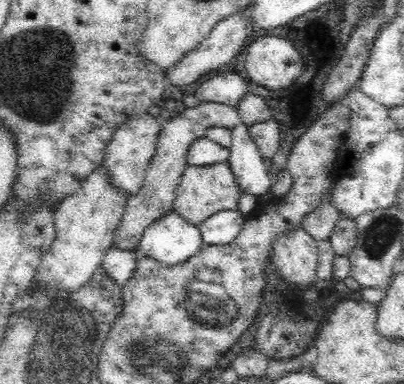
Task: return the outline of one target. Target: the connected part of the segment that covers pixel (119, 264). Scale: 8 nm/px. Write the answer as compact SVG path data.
M112 247L104 254L100 268L104 268L105 273L109 273L109 277L113 277L115 285L123 287L133 277L139 256L138 252Z

